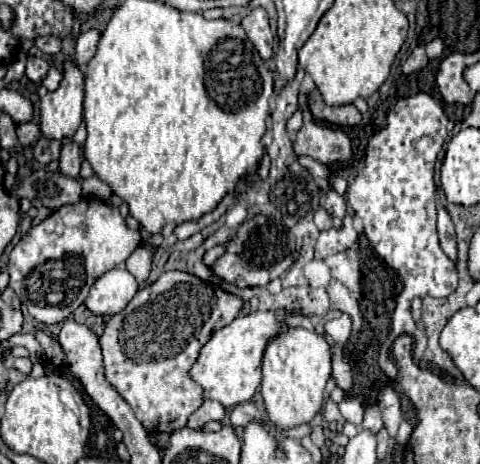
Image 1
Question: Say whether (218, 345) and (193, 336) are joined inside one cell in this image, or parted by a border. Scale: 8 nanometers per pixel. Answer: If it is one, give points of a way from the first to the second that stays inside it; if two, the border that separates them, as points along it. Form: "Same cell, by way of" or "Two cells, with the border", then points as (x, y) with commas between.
Two cells, with the border (204, 400), (203, 389), (194, 380), (191, 380), (189, 370), (197, 361), (201, 348), (211, 339), (213, 332), (216, 331)

